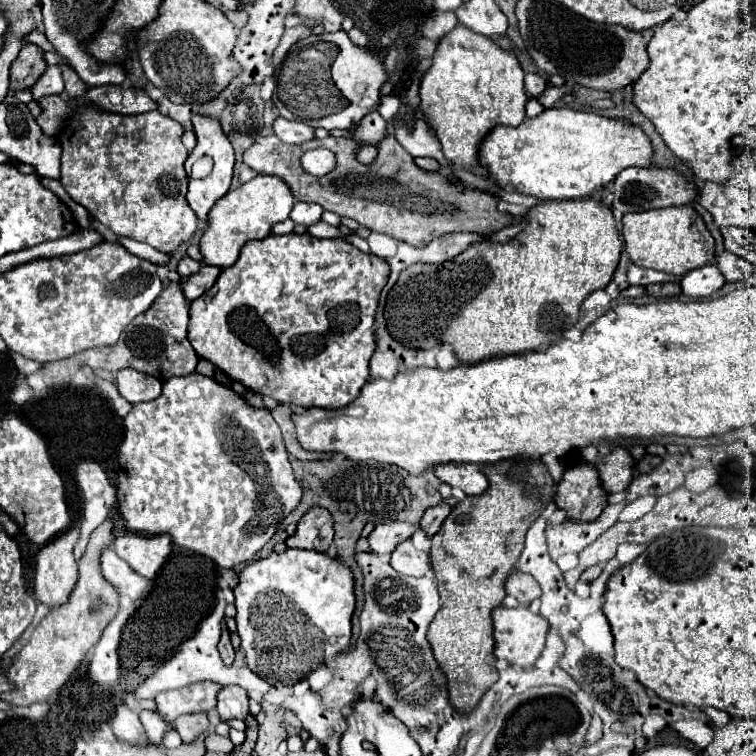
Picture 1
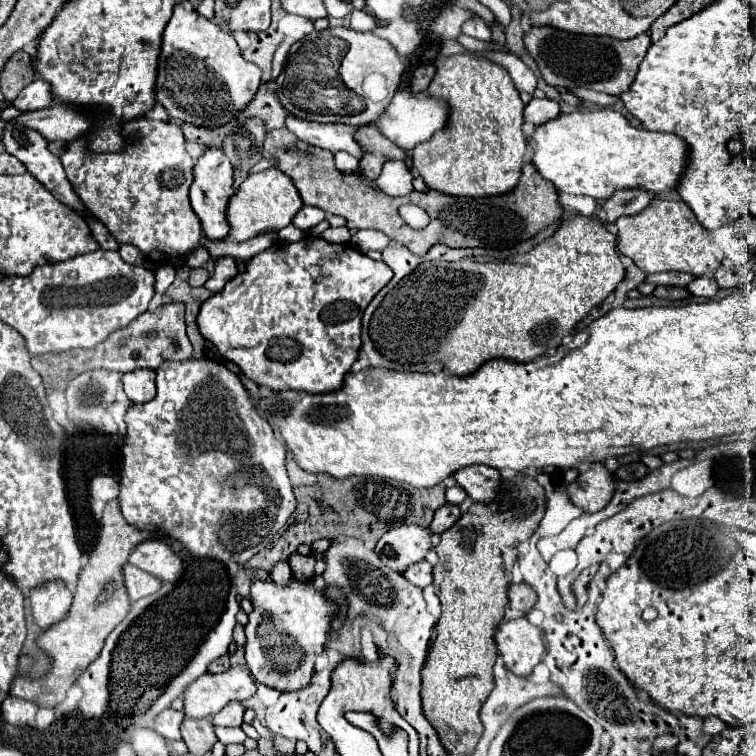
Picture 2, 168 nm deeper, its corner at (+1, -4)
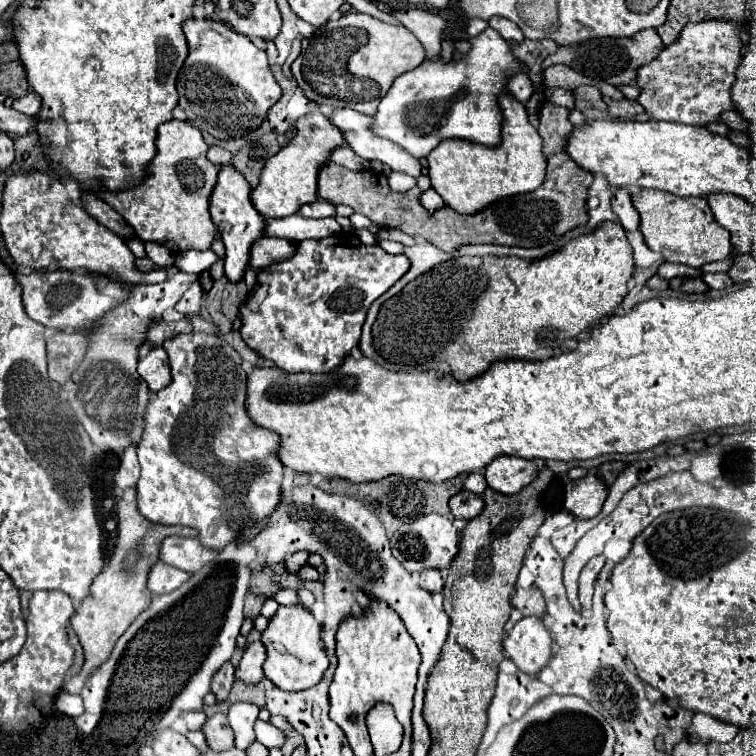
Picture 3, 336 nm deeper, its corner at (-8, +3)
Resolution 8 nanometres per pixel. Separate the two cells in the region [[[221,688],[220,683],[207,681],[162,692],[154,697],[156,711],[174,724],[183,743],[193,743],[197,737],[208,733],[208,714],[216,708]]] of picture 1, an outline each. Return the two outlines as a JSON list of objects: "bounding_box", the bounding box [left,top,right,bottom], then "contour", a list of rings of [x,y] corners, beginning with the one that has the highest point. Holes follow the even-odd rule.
[{"bounding_box":[154,681,222,724],"contour":[[[214,681],[188,683],[154,697],[156,711],[170,724],[183,714],[209,714],[217,706],[222,686]]]},{"bounding_box":[174,714,210,743],"contour":[[[183,714],[174,721],[174,728],[177,729],[183,743],[193,743],[197,737],[207,734],[210,727],[208,714]]]}]

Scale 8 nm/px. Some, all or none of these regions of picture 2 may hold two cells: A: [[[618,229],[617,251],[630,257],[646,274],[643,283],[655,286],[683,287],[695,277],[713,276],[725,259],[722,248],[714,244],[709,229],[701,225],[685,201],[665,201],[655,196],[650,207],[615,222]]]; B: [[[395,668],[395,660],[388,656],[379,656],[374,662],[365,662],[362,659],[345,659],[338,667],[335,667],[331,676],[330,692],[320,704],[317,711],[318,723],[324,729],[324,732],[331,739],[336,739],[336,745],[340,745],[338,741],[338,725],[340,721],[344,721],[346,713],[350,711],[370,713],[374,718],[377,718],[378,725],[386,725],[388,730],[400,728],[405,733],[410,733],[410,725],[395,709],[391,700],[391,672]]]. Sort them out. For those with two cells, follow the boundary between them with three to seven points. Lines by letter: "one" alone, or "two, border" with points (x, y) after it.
A: two, border (646, 274), (661, 271), (681, 271), (695, 276)
B: one

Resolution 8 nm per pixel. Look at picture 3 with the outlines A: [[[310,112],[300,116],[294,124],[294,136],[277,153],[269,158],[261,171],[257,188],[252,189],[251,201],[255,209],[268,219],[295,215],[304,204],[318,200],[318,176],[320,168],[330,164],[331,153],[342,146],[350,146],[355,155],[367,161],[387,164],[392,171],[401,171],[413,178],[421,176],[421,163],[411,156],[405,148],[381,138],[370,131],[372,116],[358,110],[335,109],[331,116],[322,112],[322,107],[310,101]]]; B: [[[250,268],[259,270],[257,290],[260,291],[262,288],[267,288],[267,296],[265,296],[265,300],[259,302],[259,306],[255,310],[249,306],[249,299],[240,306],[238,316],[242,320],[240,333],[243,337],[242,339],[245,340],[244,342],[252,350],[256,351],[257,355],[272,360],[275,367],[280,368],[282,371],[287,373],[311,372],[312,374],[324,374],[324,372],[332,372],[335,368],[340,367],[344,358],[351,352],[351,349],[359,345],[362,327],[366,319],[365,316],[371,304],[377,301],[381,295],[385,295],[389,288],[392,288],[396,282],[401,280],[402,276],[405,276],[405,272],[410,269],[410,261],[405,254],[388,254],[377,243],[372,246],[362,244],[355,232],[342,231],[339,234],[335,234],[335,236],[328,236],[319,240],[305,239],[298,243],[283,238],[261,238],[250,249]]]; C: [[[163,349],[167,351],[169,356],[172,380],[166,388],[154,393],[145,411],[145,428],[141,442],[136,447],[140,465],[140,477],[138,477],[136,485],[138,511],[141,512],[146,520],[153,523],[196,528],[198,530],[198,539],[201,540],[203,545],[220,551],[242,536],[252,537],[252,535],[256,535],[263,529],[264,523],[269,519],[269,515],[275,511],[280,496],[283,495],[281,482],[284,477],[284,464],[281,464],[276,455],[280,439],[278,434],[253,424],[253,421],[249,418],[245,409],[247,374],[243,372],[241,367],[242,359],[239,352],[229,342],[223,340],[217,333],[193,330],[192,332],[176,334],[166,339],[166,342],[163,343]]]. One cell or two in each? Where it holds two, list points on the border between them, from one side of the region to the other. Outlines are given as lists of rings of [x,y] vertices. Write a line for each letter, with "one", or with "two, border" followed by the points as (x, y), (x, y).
A: two, border (330, 116), (330, 120), (343, 132), (348, 145)
B: two, border (297, 243), (292, 255), (259, 270)
C: one

